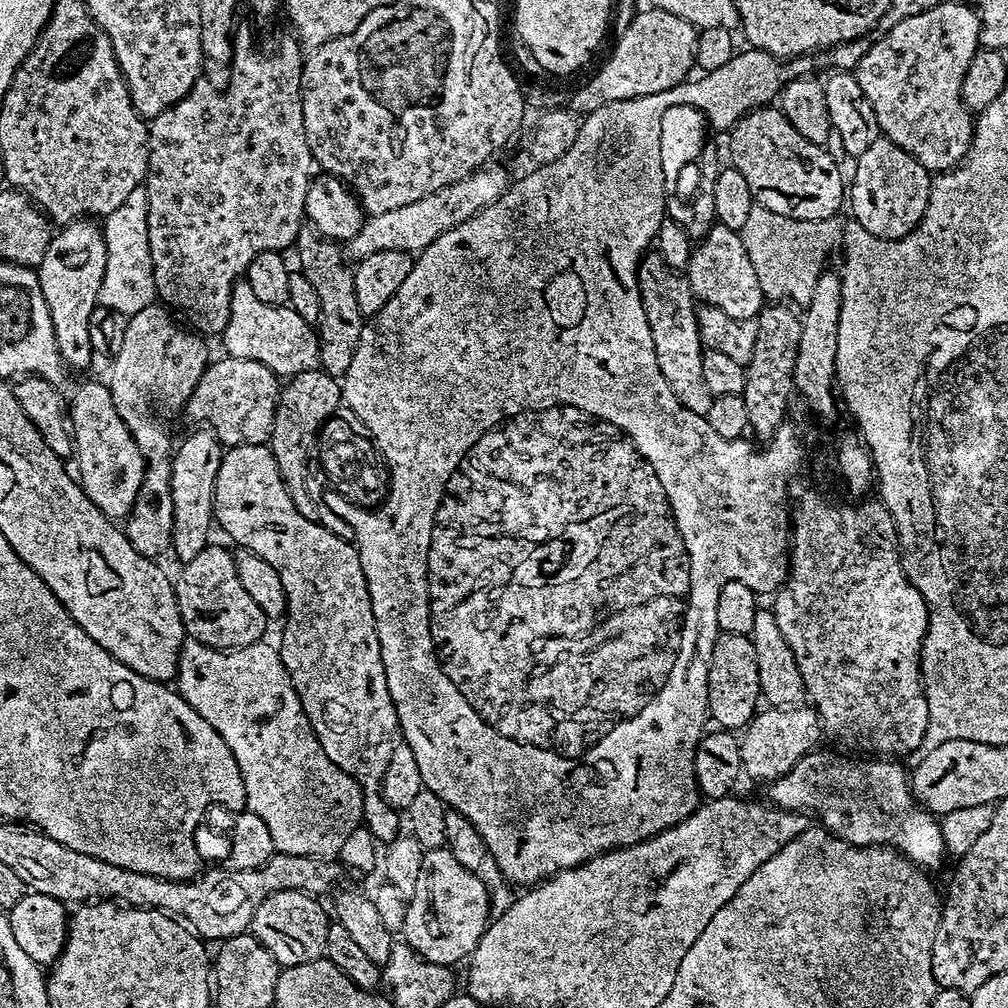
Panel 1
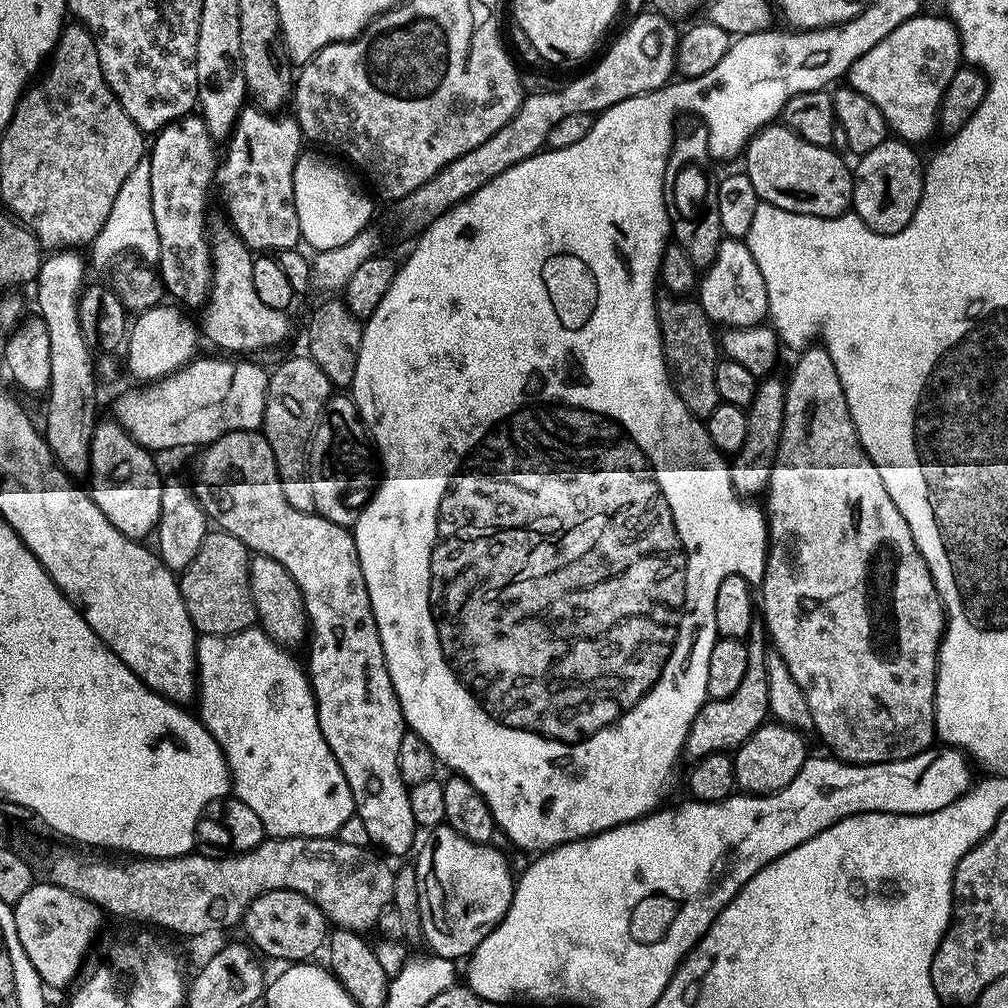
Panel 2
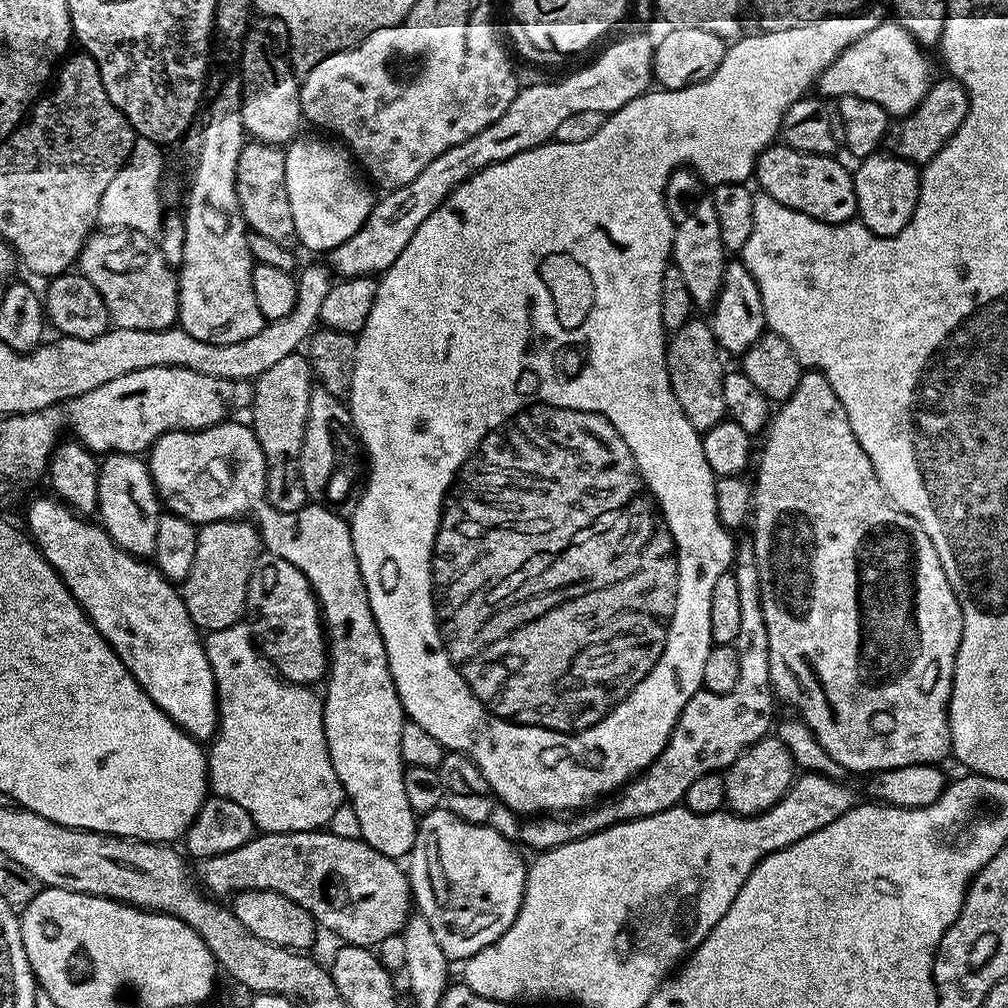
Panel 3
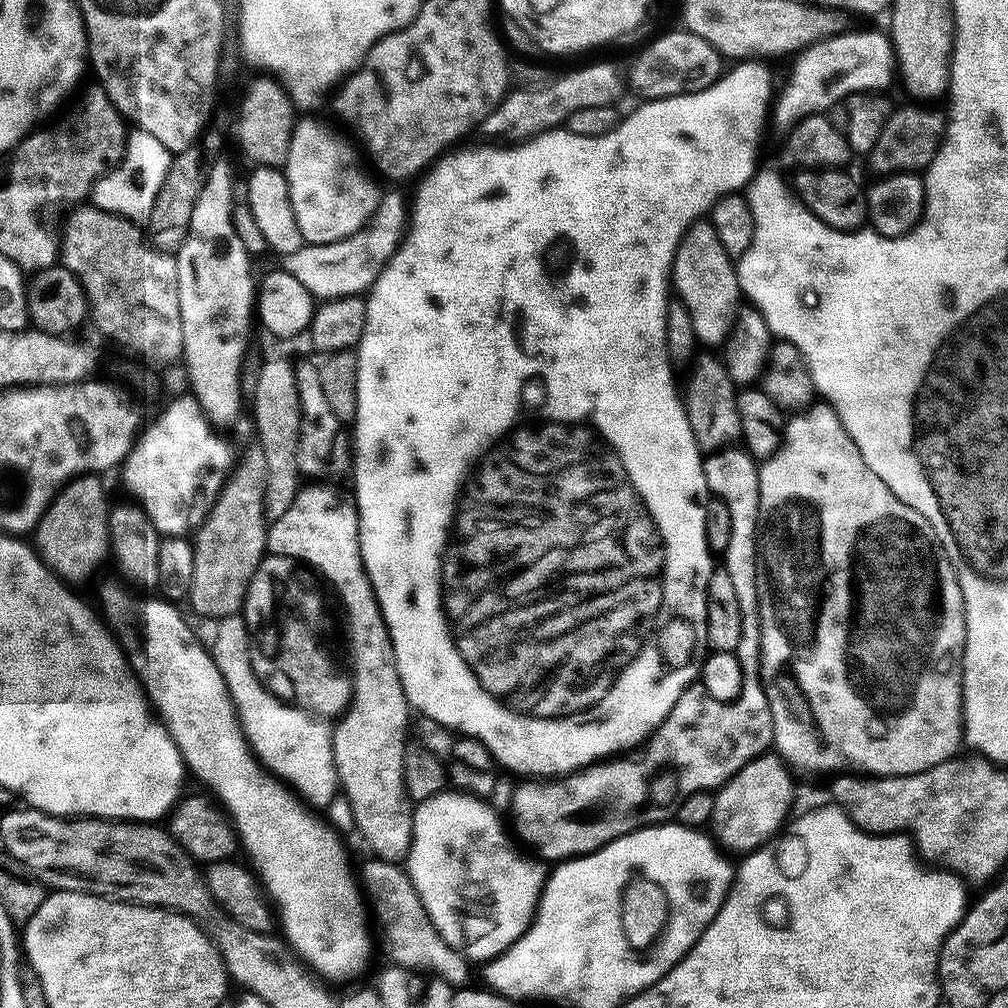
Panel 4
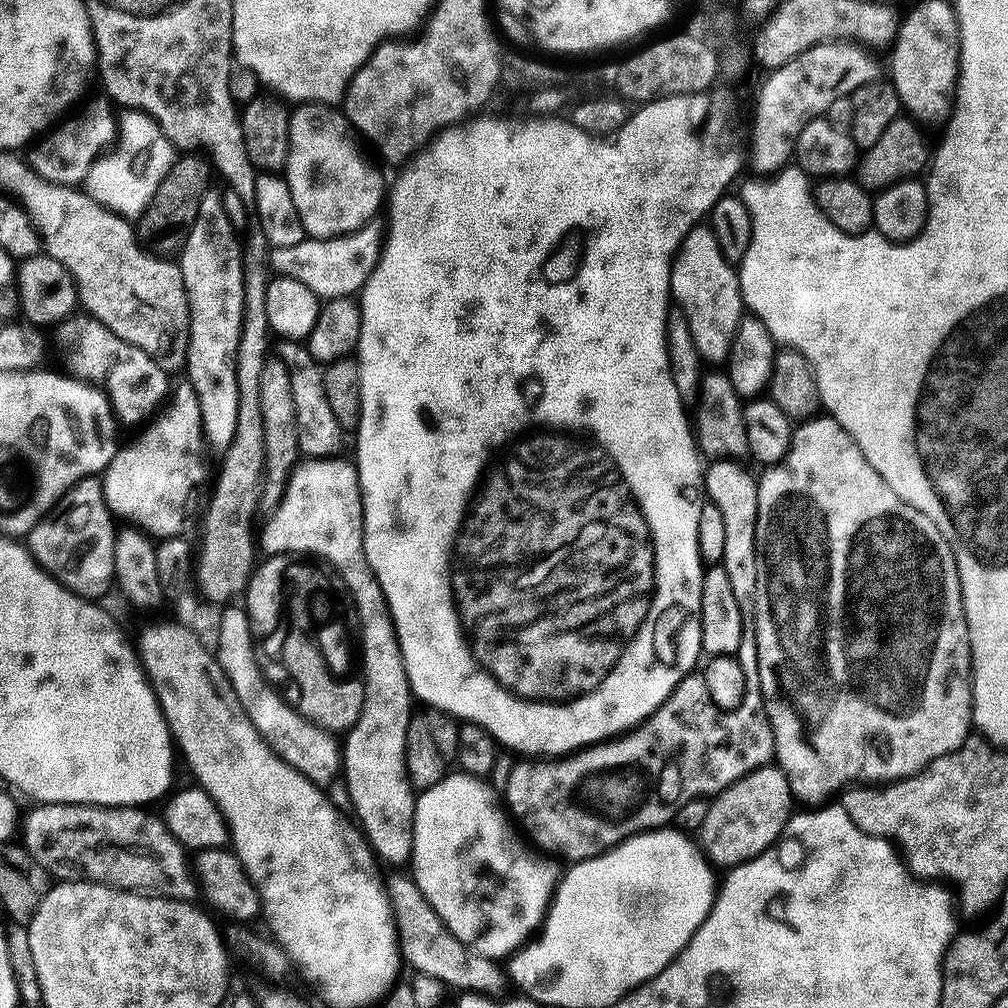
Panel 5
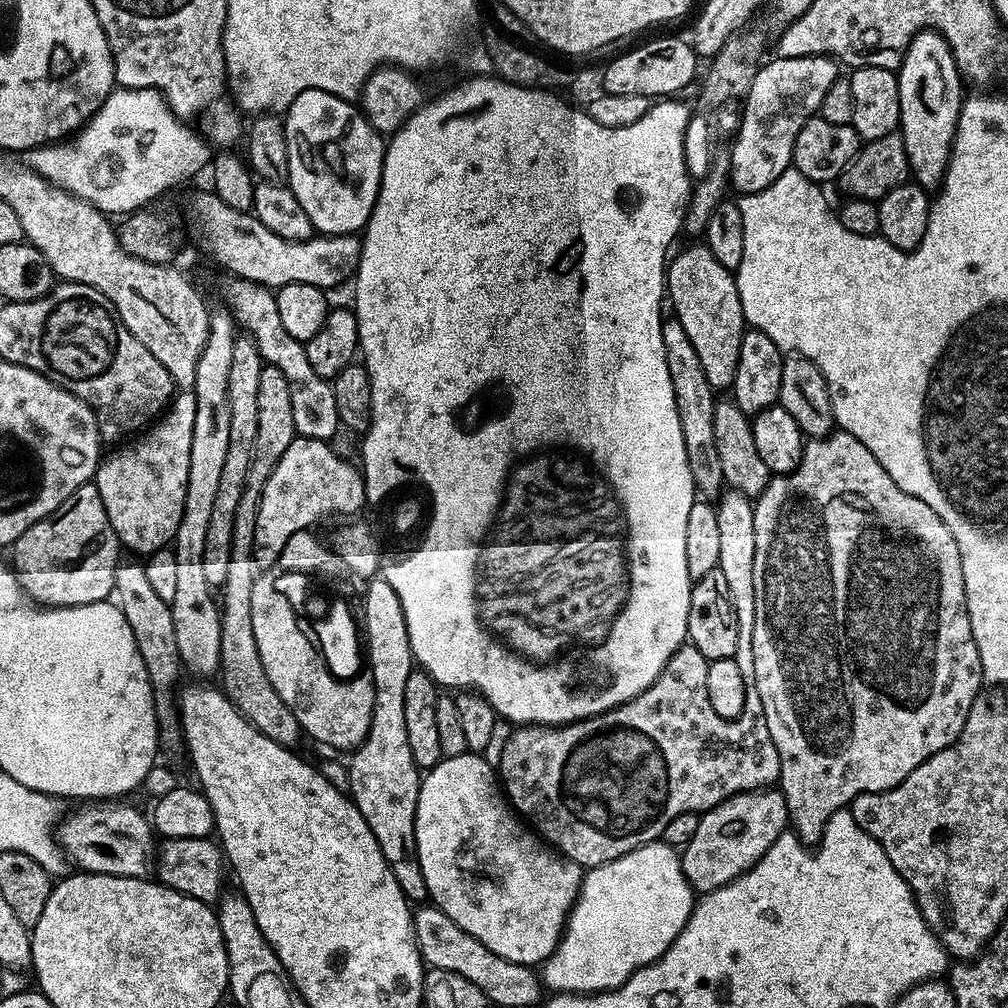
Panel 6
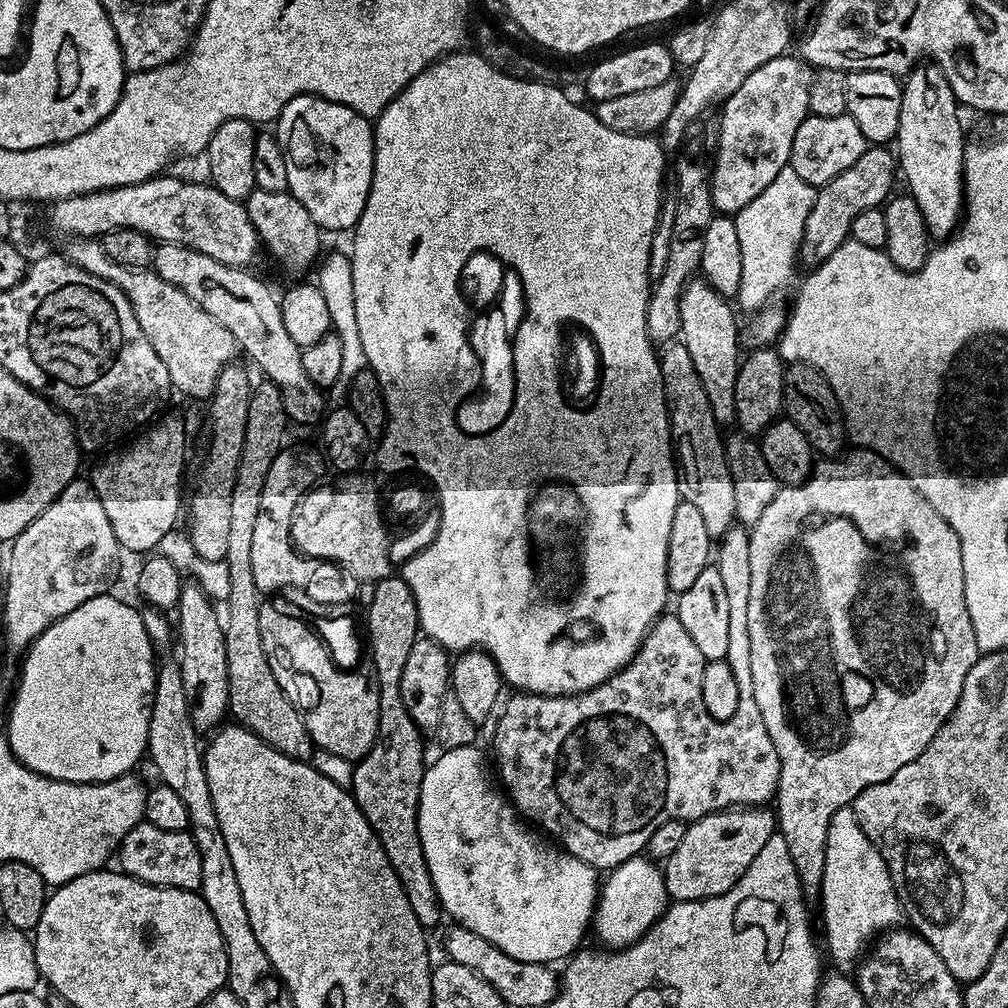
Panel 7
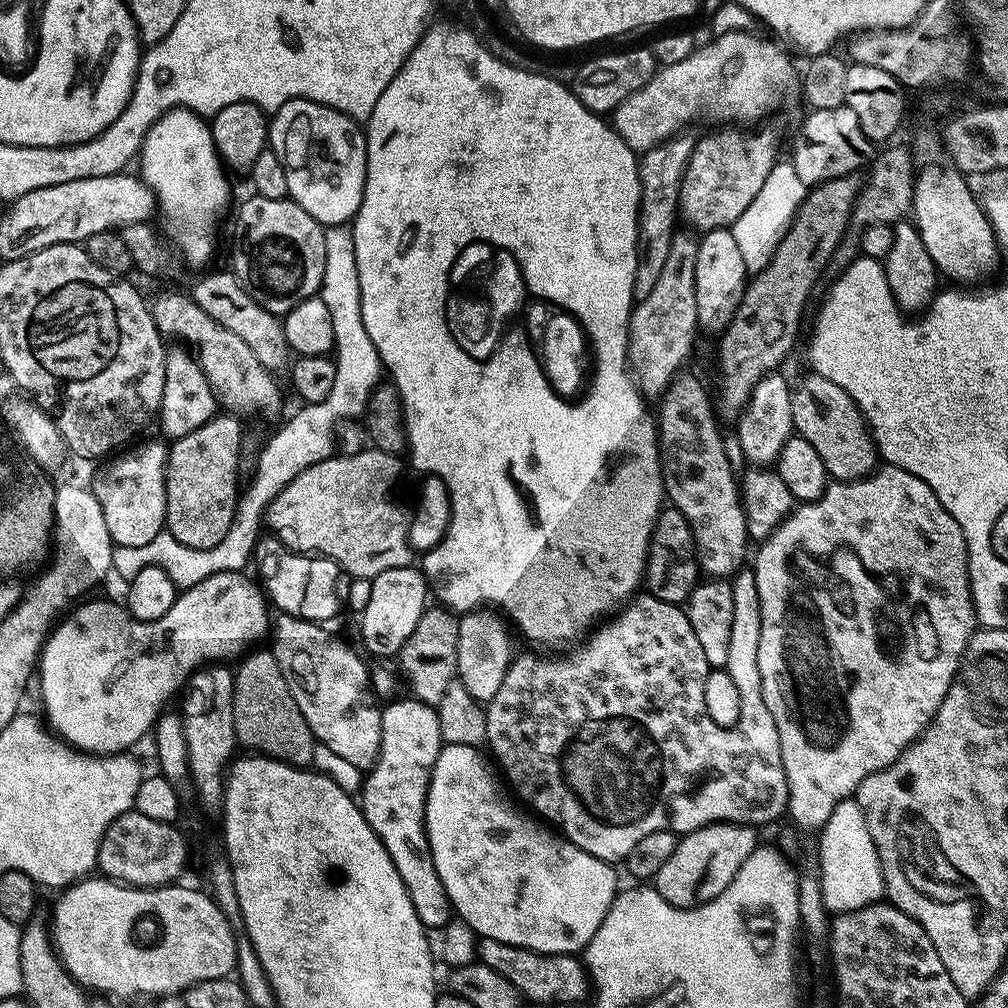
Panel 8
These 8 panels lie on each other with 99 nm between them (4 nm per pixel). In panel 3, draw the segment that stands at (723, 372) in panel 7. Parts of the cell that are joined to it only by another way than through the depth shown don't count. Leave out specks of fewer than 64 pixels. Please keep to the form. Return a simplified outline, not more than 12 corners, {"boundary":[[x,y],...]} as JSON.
{"boundary":[[711,197],[675,227],[672,262],[697,307],[711,307],[724,283]]}

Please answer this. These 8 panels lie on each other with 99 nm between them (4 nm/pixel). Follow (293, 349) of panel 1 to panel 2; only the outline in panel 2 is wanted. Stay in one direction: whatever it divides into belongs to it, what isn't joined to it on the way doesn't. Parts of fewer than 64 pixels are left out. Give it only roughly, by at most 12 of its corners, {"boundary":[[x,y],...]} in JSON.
{"boundary":[[210,236],[202,336],[254,354],[288,336],[287,311],[254,290],[253,249]]}

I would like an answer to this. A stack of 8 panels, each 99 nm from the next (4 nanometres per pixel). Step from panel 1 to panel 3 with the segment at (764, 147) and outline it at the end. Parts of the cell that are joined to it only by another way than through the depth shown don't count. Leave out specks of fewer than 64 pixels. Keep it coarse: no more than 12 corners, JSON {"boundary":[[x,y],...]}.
{"boundary":[[776,142],[757,158],[763,195],[827,224],[857,215],[835,155]]}

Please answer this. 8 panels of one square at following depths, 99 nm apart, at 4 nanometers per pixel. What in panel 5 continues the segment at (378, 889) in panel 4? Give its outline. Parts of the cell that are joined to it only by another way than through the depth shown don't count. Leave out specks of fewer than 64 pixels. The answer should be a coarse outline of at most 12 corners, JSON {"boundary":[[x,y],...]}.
{"boundary":[[387,877],[403,959],[449,989],[499,997],[506,972],[467,948],[416,881]]}

